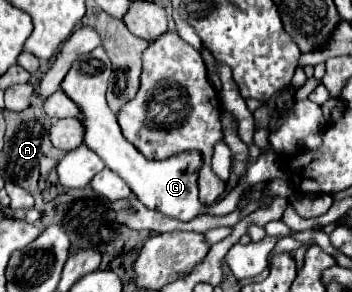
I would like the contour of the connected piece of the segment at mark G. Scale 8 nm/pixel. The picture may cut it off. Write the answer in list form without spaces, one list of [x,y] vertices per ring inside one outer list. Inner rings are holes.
[[[99,46],[93,52],[85,54],[73,62],[61,88],[75,104],[79,104],[79,108],[83,112],[85,144],[101,156],[101,160],[105,162],[107,168],[117,172],[129,184],[133,194],[147,208],[157,210],[163,216],[169,216],[169,218],[175,218],[181,222],[191,222],[193,218],[197,218],[201,214],[223,216],[236,210],[241,194],[247,188],[255,186],[257,182],[289,177],[279,156],[261,154],[259,160],[247,170],[247,174],[228,192],[223,200],[211,206],[201,204],[197,198],[197,170],[201,168],[201,156],[197,152],[181,152],[181,154],[165,158],[165,160],[149,160],[149,158],[141,156],[141,152],[129,140],[125,140],[125,136],[121,134],[121,128],[117,124],[117,116],[109,110],[109,106],[105,102],[107,82],[109,82],[111,74],[113,74],[113,64],[109,64],[109,56],[107,56],[105,48]]]

